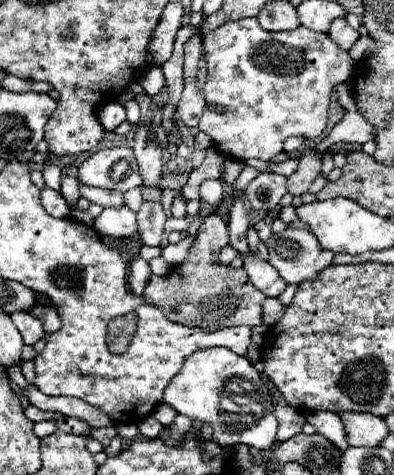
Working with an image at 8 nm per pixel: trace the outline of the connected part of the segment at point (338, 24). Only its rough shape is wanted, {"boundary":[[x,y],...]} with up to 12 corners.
{"boundary":[[345,18],[331,24],[329,38],[349,52],[359,32]]}

